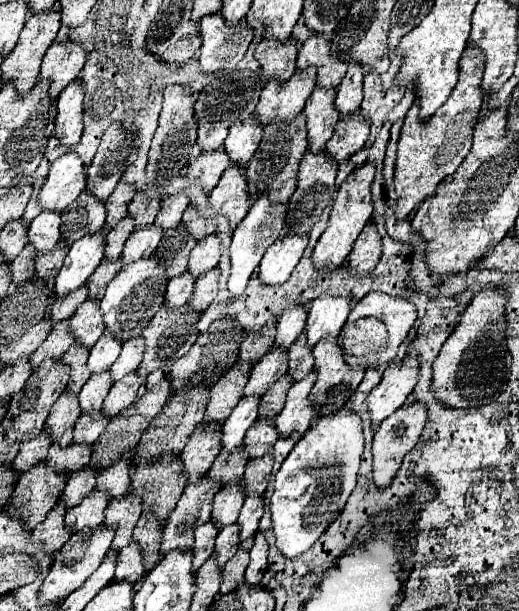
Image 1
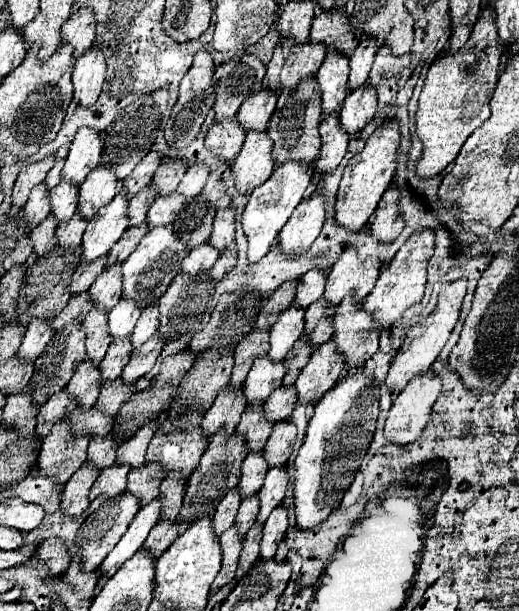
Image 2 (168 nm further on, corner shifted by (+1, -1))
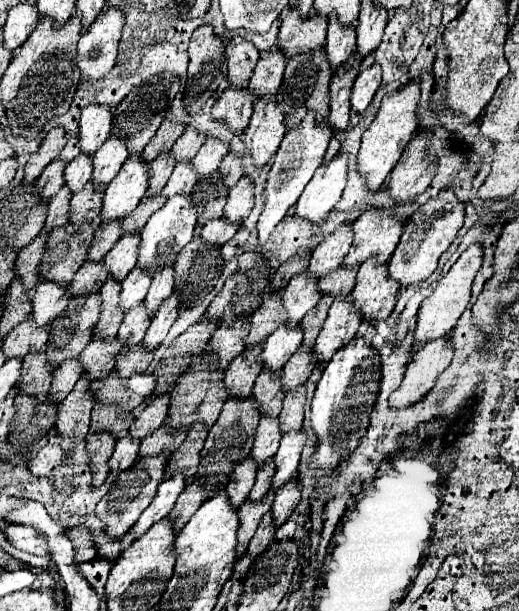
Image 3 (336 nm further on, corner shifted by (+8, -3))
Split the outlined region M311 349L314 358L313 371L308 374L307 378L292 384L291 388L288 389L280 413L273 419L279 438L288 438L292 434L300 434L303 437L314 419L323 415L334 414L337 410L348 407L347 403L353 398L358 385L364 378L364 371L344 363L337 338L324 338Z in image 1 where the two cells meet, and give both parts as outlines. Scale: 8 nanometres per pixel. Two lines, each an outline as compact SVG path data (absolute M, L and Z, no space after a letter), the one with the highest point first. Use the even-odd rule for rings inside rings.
M324 338L314 347L311 347L314 358L313 371L316 376L314 387L309 394L314 417L334 414L341 408L348 407L347 403L358 389L358 385L364 378L364 371L357 367L350 367L344 363L343 354L337 338Z
M312 371L307 378L294 382L288 389L283 407L273 419L279 438L288 438L292 434L300 434L303 437L316 419L309 403L309 394L315 380L316 376Z

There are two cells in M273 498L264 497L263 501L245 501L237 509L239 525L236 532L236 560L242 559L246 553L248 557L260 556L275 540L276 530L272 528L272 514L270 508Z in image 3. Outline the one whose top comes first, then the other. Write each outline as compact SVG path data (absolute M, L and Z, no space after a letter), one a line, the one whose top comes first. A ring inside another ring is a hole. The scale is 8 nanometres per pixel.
M264 497L263 501L245 501L239 509L237 509L239 525L236 532L236 560L242 559L242 555L246 553L249 541L260 524L261 516L270 512L273 498Z
M271 512L261 516L260 524L257 526L254 536L249 541L246 555L251 558L260 556L263 551L275 540L276 530L272 528Z

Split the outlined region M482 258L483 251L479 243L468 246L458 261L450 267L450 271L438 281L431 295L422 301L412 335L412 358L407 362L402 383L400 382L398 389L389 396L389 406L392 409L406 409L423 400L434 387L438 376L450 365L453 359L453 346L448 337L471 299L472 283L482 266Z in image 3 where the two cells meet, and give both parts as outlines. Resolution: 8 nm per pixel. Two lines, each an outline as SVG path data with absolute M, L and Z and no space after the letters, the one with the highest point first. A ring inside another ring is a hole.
M479 243L471 244L466 251L460 255L458 261L450 267L450 271L439 281L431 295L426 297L418 309L418 320L414 335L412 335L412 354L425 347L430 341L450 337L452 329L456 327L463 311L466 309L471 297L472 283L482 266L483 251Z
M448 337L430 341L411 355L402 383L389 396L389 406L400 410L421 401L434 387L438 376L453 359L453 346Z

